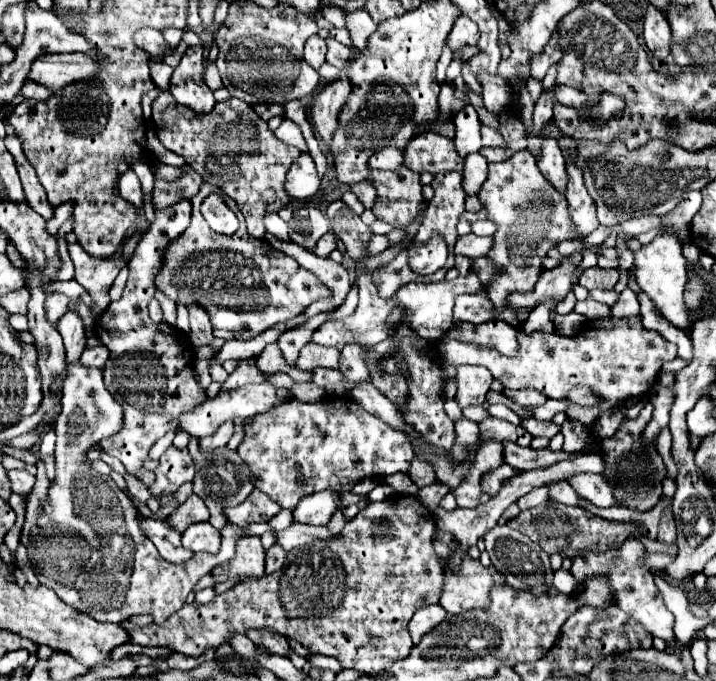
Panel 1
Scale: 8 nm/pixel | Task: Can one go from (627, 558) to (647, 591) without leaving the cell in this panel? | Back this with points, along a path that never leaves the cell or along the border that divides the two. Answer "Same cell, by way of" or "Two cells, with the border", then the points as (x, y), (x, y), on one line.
Same cell, by way of (638, 576)

